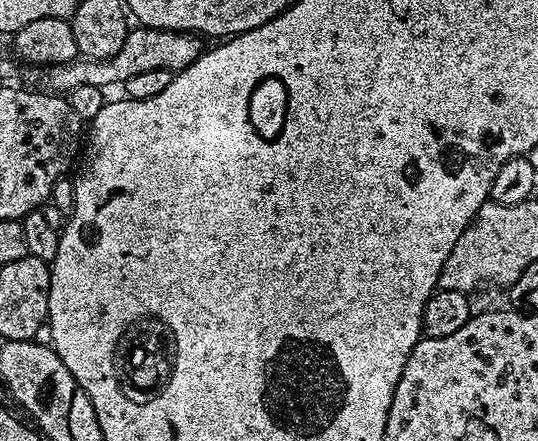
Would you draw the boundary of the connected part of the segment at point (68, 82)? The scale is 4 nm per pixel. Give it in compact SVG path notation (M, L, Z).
M135 25L130 28L125 37L125 45L117 49L107 59L89 59L76 57L71 63L58 63L52 67L42 68L38 72L40 88L51 93L69 93L77 89L77 85L97 85L104 89L121 85L129 81L137 73L145 73L152 69L169 69L172 73L184 71L197 57L203 54L205 43L200 36L189 31L166 31Z

